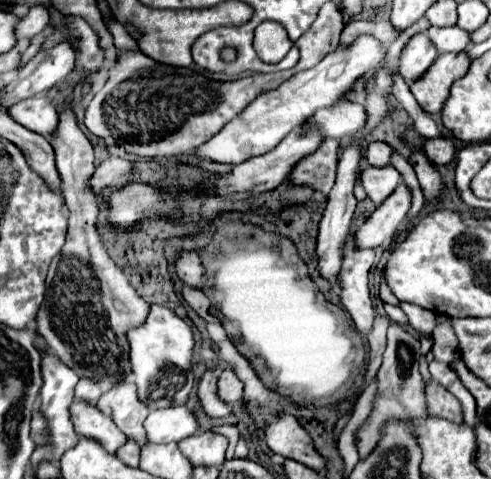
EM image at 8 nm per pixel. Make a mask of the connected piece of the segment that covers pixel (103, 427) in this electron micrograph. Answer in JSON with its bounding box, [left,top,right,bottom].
[71,400,125,452]

